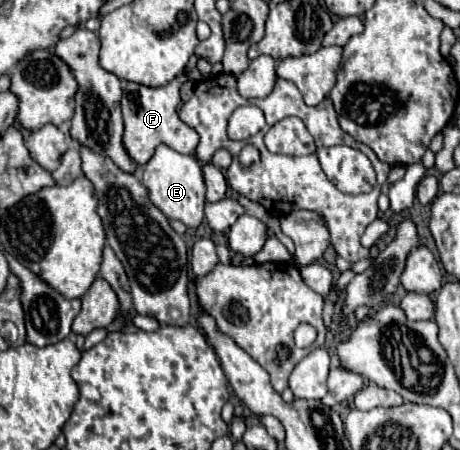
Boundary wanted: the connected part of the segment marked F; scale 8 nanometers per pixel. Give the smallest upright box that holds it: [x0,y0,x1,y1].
[122,55,198,167]

